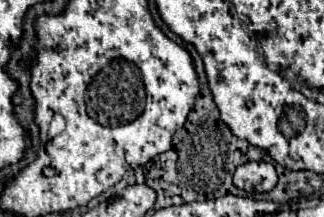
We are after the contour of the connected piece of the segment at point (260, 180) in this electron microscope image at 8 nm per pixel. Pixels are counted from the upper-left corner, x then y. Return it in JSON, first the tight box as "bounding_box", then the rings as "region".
{"bounding_box":[233,162,277,194],"region":[[[247,162],[241,164],[233,174],[233,184],[247,194],[265,194],[275,188],[277,172],[273,164],[267,162]]]}

